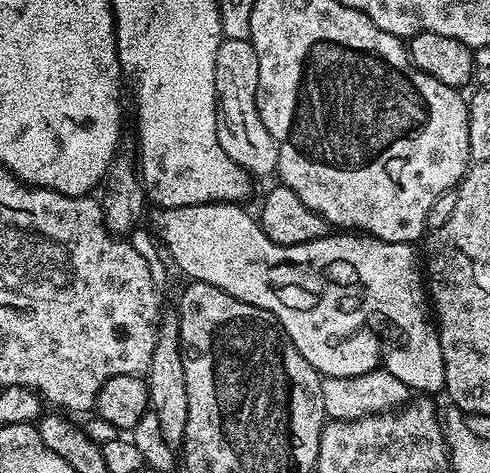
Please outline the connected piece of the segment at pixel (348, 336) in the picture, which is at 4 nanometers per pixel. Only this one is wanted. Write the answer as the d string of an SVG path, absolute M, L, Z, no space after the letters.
M211 201L201 205L183 205L173 209L153 208L152 225L160 232L160 237L164 240L164 245L168 248L170 256L176 260L176 265L192 281L201 281L210 283L226 295L234 295L234 299L242 299L242 303L250 303L254 307L262 307L262 311L270 311L276 316L276 322L284 329L284 334L302 351L302 359L310 363L320 372L321 378L326 377L357 377L366 375L375 369L385 369L394 379L402 379L402 383L408 385L409 390L419 391L424 395L436 395L444 389L444 364L442 363L442 343L440 342L440 330L436 328L433 314L430 312L429 302L426 300L426 285L422 280L422 269L416 266L416 253L411 244L390 243L389 241L380 241L376 237L367 235L357 235L352 231L340 231L335 235L329 235L311 241L310 243L298 243L297 245L279 245L274 243L262 231L259 220L252 217L244 210L245 206L231 201Z

